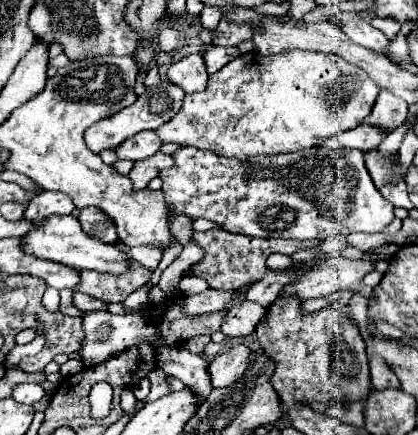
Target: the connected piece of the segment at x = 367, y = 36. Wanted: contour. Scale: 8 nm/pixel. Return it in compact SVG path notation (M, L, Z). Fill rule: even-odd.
M350 21L342 25L342 31L358 45L364 45L368 49L372 49L378 55L388 55L388 39L382 31L374 29L370 23L364 21Z

